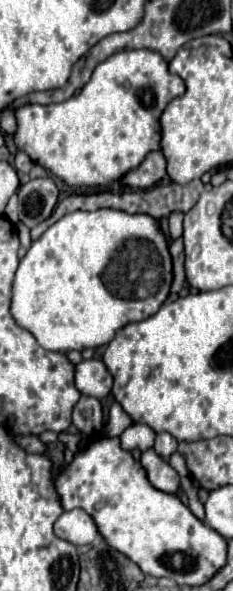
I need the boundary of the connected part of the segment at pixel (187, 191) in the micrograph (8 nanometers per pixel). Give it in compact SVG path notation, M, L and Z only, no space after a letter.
M194 179L190 181L188 185L178 185L178 183L168 183L168 185L156 185L156 187L150 187L150 189L142 189L142 191L124 191L124 193L112 193L112 191L104 191L104 193L94 193L94 195L70 195L66 199L62 199L58 203L58 207L54 209L52 217L48 217L48 221L42 221L40 225L36 225L30 235L32 235L32 241L36 241L44 229L48 229L48 225L56 223L60 217L64 217L66 213L70 211L96 211L96 209L102 209L102 207L108 207L108 209L120 209L120 211L126 211L126 213L146 213L150 217L154 217L156 221L160 221L162 217L168 217L170 213L174 211L180 211L180 213L188 213L188 209L192 209L192 205L196 205L196 201L200 199L200 193L204 191L204 185L200 179Z

